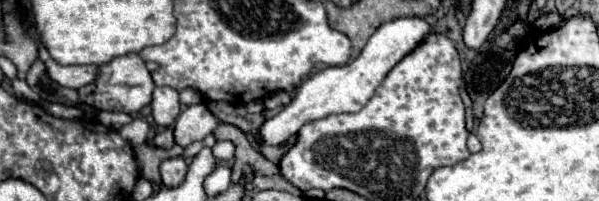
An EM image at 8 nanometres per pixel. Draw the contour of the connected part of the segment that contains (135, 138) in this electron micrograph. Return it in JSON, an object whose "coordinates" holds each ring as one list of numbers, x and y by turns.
{"coordinates":[[141,118,133,120,131,124,127,124,119,130,119,134,123,134,123,138,127,138,127,142,131,142,133,146,143,144,147,140,147,132,149,132,149,124]]}

